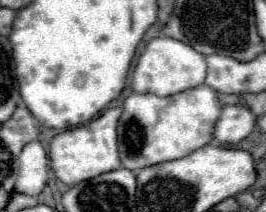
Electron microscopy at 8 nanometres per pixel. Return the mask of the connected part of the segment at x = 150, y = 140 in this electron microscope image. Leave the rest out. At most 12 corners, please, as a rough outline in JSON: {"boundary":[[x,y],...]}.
{"boundary":[[130,94],[122,166],[184,158],[212,142],[218,94]]}

